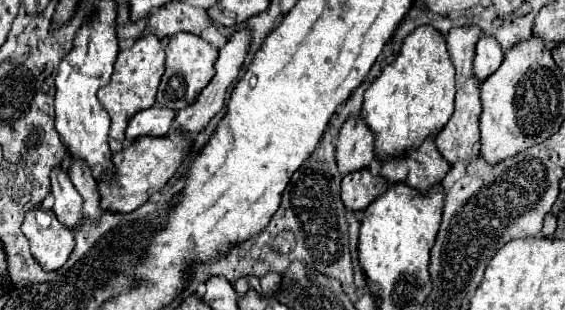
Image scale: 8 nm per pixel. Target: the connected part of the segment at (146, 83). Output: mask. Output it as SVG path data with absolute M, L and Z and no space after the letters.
M145 35L139 37L133 47L119 51L119 57L115 61L115 71L111 75L109 85L105 85L103 89L99 89L97 99L101 101L101 105L105 107L105 111L111 117L111 131L109 137L117 139L117 141L125 141L125 125L129 123L129 119L139 113L141 109L149 109L155 103L155 95L157 95L157 87L163 75L163 63L165 63L165 51L161 41L155 35Z

